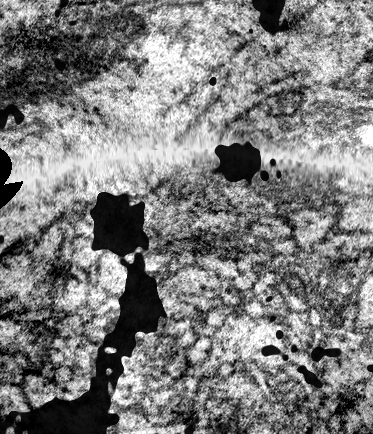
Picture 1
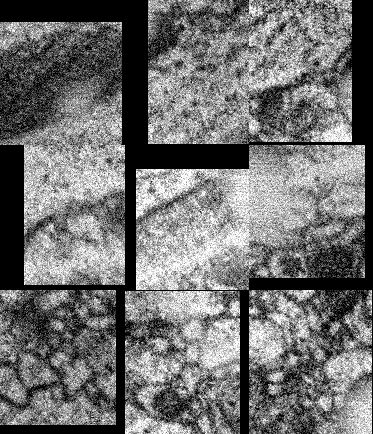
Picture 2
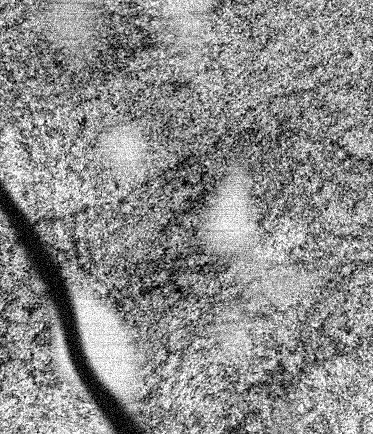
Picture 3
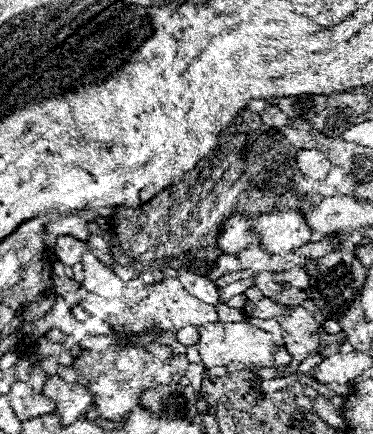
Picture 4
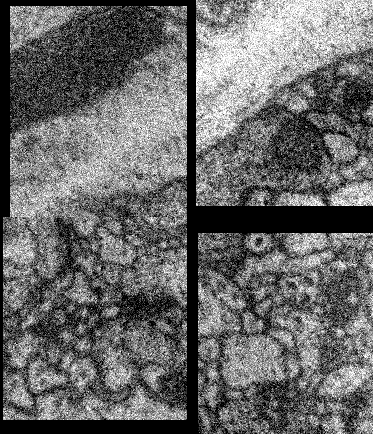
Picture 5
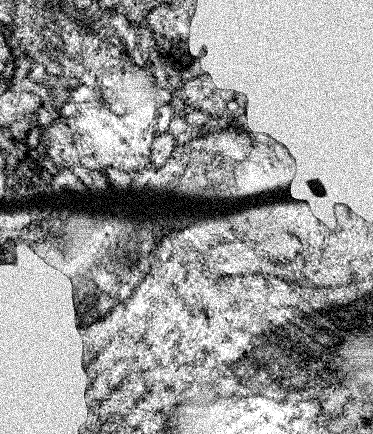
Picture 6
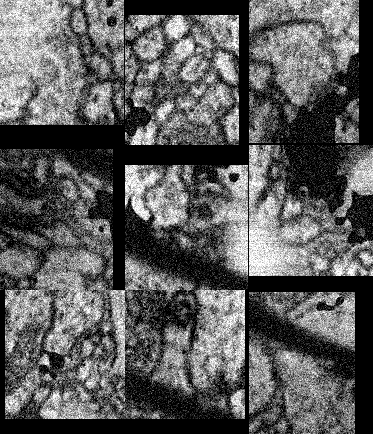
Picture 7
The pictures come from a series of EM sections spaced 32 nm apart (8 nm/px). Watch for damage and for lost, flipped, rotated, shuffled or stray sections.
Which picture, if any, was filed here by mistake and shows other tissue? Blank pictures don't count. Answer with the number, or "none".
7

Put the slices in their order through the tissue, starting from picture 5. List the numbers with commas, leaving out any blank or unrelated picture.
5, 4, 2, 6, 3, 1

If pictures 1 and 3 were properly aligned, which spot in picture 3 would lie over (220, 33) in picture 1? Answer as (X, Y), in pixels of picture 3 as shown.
(227, 45)

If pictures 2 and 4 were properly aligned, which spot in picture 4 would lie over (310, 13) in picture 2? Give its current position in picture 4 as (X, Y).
(366, 34)

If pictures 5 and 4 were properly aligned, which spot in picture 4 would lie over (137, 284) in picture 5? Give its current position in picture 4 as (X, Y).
(125, 318)

